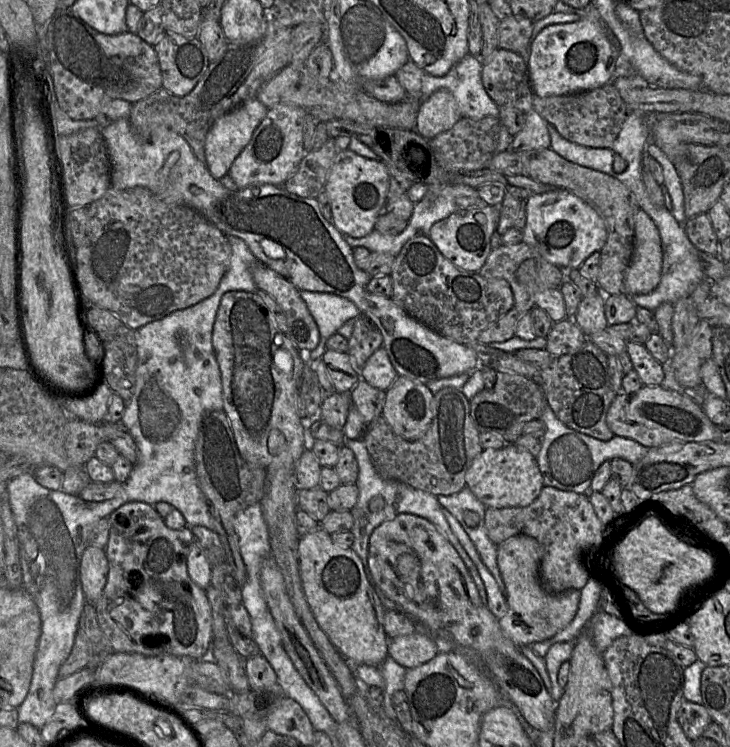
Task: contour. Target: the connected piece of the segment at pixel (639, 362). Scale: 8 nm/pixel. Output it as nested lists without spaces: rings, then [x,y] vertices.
[[[628,342],[627,354],[633,364],[633,370],[646,386],[661,386],[666,367],[657,361],[644,344]]]

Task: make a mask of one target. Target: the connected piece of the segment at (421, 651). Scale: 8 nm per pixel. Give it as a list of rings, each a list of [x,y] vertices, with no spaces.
[[[426,630],[389,639],[388,657],[407,670],[421,666],[438,654],[438,649]]]

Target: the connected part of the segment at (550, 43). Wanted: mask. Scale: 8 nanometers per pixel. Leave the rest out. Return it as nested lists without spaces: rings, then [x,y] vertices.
[[[592,6],[585,9],[586,13],[577,22],[551,24],[531,40],[527,65],[534,96],[574,94],[611,82],[618,51],[608,38],[599,11]]]

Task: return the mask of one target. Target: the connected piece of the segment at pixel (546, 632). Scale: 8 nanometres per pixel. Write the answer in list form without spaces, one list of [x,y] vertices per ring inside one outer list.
[[[517,535],[498,546],[497,564],[506,588],[507,613],[499,619],[504,635],[518,647],[551,639],[564,629],[576,616],[580,591],[548,593],[539,577],[539,566],[543,547],[534,538]]]

